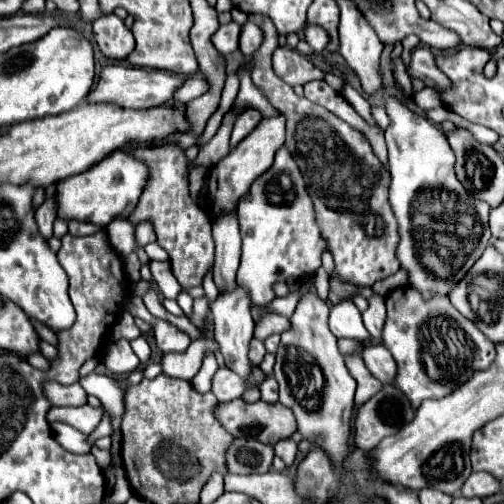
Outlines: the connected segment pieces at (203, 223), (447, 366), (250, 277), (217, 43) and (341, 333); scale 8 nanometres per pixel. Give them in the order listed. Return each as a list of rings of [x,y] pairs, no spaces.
[[[163,145],[163,147],[139,147],[133,151],[137,159],[147,163],[149,167],[149,185],[145,193],[139,199],[139,205],[131,213],[129,221],[139,225],[145,219],[151,219],[155,223],[157,231],[157,243],[169,253],[171,267],[181,283],[182,291],[177,297],[177,303],[189,317],[192,313],[193,298],[188,294],[191,287],[199,287],[203,283],[203,277],[213,267],[213,237],[211,237],[211,223],[205,215],[205,211],[191,199],[189,195],[189,177],[187,167],[189,161],[185,159],[183,149],[177,145]]]
[[[399,287],[387,295],[387,323],[381,341],[397,361],[393,385],[407,395],[413,409],[425,399],[449,395],[475,371],[487,369],[495,359],[495,345],[473,321],[463,317],[449,299],[435,297],[423,301],[413,287]]]
[[[283,145],[275,163],[253,185],[247,197],[241,199],[239,227],[243,237],[243,255],[237,271],[237,283],[247,291],[253,305],[269,305],[275,299],[273,283],[287,279],[305,279],[321,267],[321,255],[329,251],[327,241],[315,221],[315,211],[303,175]]]
[[[231,21],[231,23],[227,23],[227,25],[221,25],[221,27],[213,33],[213,37],[211,37],[213,47],[215,47],[221,55],[233,53],[233,51],[239,47],[239,31],[241,31],[241,27],[239,27],[235,21]]]
[[[343,301],[343,303],[331,307],[331,331],[337,339],[341,339],[341,337],[349,337],[349,339],[357,339],[357,341],[371,339],[371,335],[367,333],[365,325],[361,321],[361,313],[353,301]]]

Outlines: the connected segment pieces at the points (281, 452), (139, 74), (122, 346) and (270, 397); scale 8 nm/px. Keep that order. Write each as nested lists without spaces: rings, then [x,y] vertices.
[[[287,439],[287,441],[279,441],[275,445],[275,455],[283,459],[285,467],[291,467],[295,457],[297,457],[297,443],[293,439]]]
[[[109,65],[101,71],[99,85],[91,91],[87,101],[93,103],[117,103],[119,107],[127,109],[149,109],[163,105],[173,99],[173,93],[187,81],[187,75],[177,75],[169,71],[159,69],[139,69],[139,67],[127,67],[127,65]]]
[[[127,339],[113,341],[107,347],[103,363],[105,363],[105,367],[111,373],[131,373],[131,371],[135,371],[139,367],[139,359],[133,353],[133,349],[131,349],[131,345],[129,345]]]
[[[267,377],[261,383],[259,391],[261,391],[263,401],[277,401],[277,381],[275,381],[275,377]]]

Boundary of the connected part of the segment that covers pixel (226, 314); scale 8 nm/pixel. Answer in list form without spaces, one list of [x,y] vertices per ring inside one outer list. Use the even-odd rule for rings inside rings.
[[[237,287],[235,291],[231,291],[231,295],[219,295],[217,301],[211,307],[213,319],[215,319],[215,341],[219,343],[219,351],[225,359],[225,367],[229,367],[231,371],[235,371],[239,377],[249,377],[253,371],[253,365],[249,361],[249,341],[253,337],[253,319],[251,319],[251,311],[249,311],[249,301],[247,295],[241,287]]]

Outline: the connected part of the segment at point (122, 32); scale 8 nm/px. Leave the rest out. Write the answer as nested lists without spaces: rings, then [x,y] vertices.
[[[115,13],[97,19],[93,23],[93,35],[99,45],[99,51],[107,59],[115,59],[115,61],[127,59],[135,47],[135,39],[131,31],[123,25],[123,21]]]

